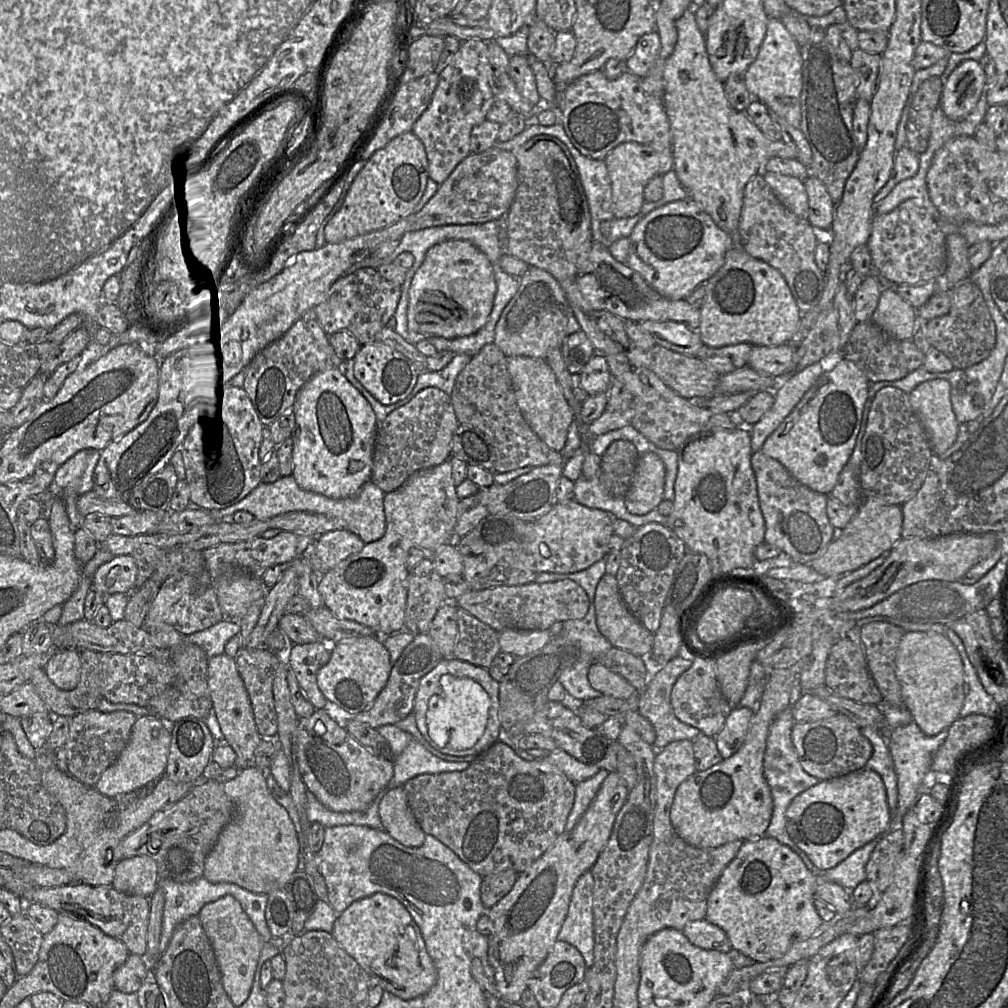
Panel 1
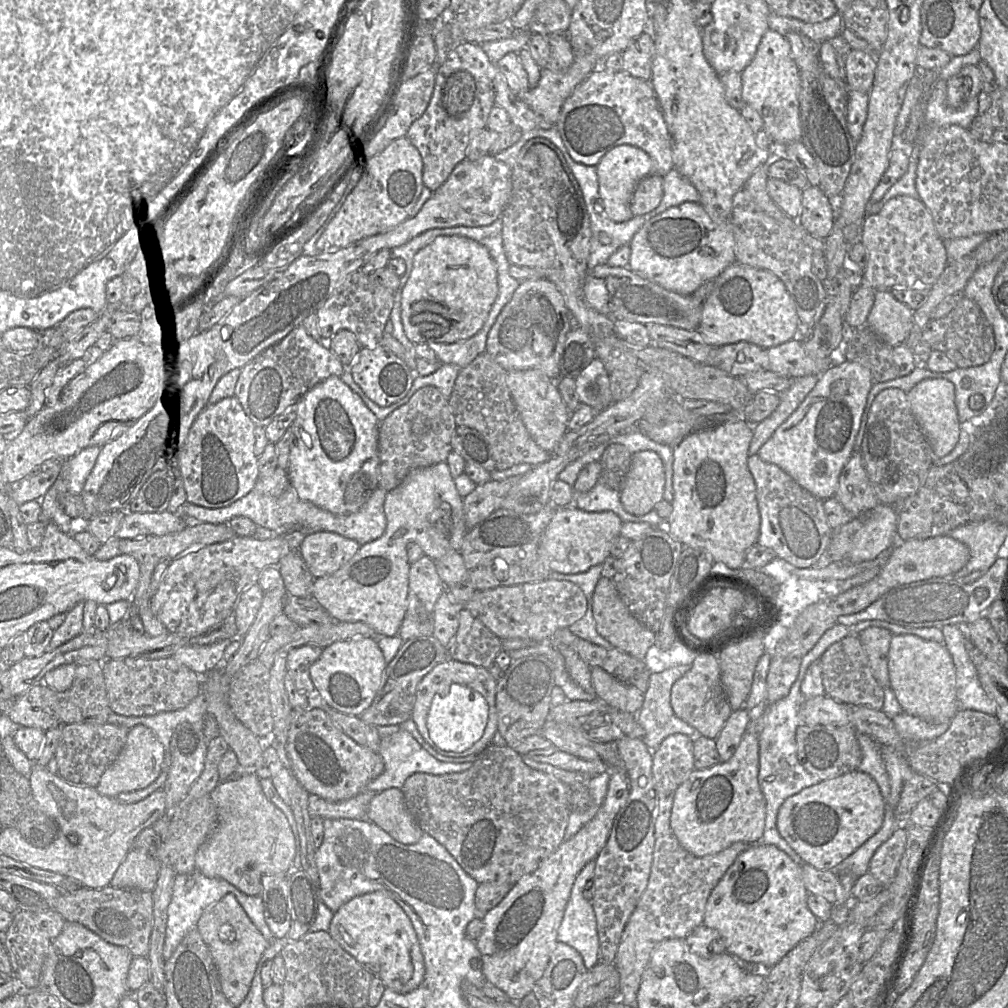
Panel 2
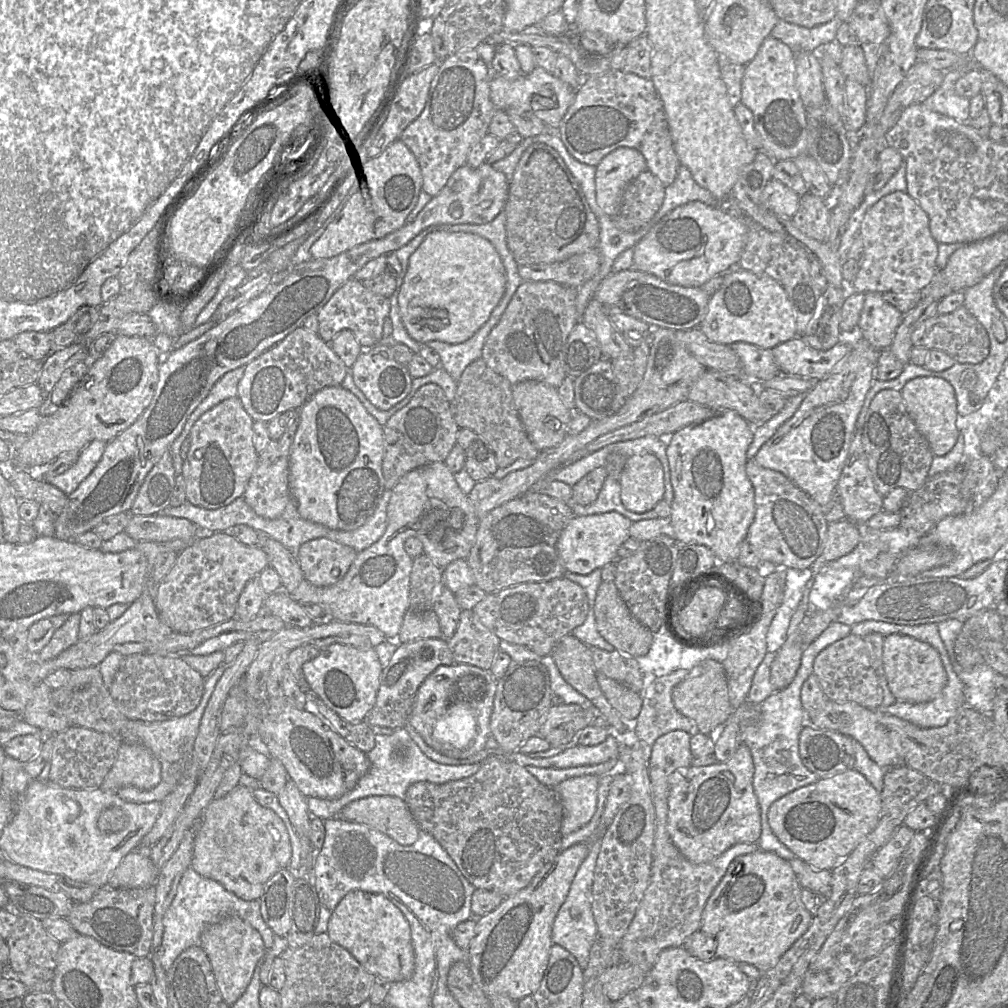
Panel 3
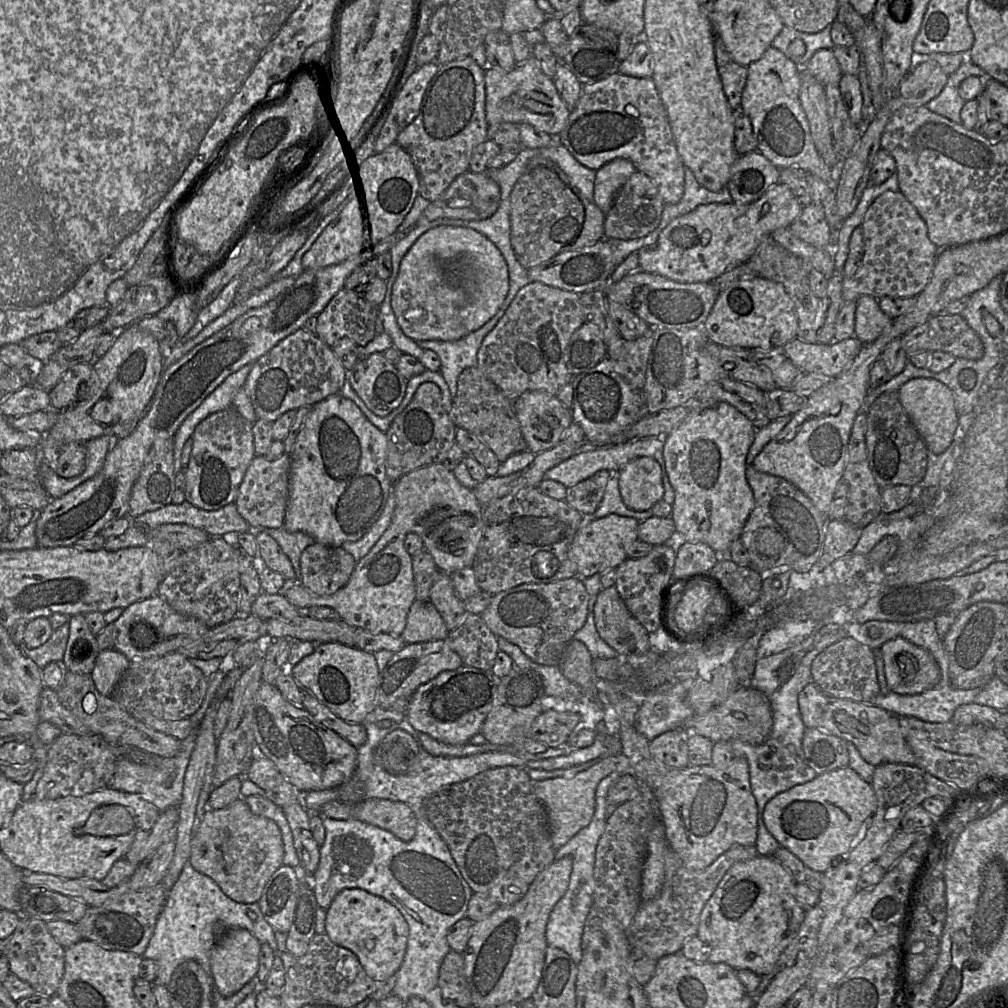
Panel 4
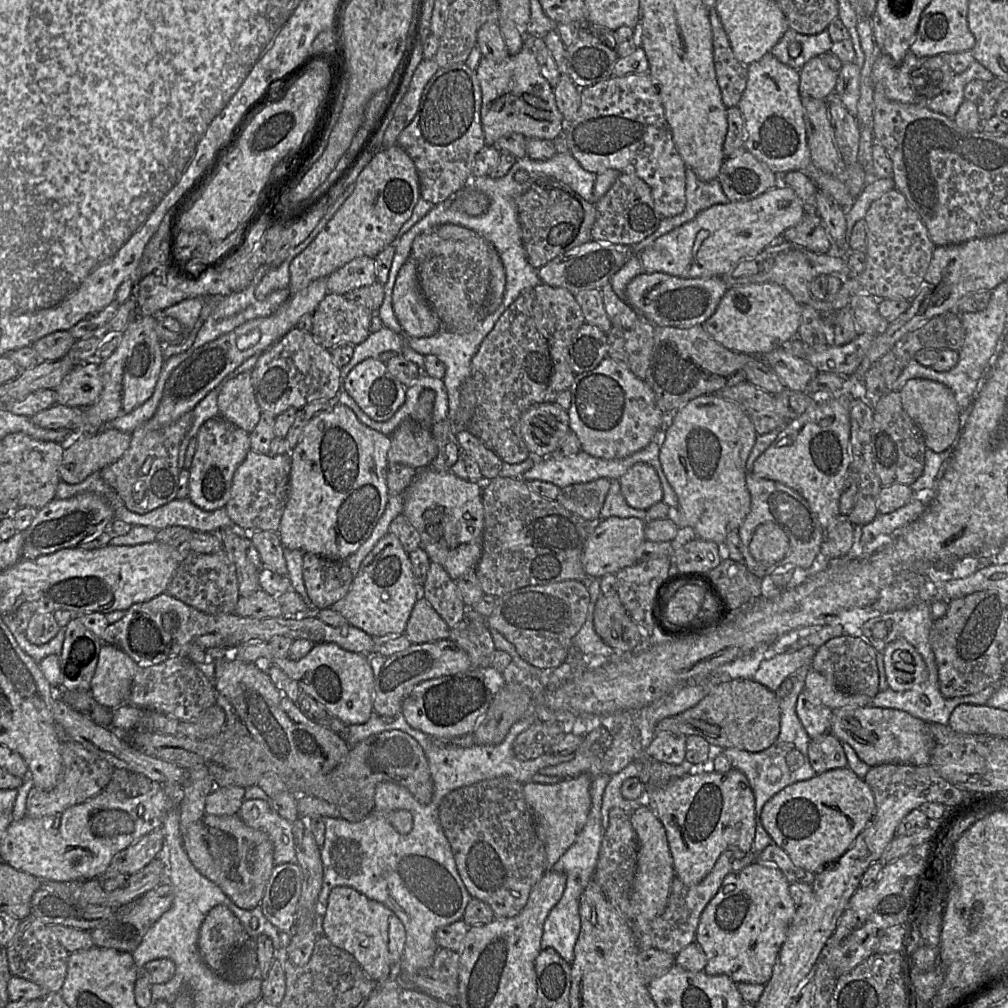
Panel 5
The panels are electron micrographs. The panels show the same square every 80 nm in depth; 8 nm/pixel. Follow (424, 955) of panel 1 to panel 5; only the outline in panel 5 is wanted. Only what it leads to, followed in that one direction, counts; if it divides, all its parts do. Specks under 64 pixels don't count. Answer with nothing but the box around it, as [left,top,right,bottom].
[323,886,406,981]

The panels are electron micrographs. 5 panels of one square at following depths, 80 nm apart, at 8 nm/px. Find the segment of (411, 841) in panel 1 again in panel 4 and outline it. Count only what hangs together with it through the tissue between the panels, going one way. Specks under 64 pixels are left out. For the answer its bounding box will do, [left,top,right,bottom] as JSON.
[317,798,416,842]

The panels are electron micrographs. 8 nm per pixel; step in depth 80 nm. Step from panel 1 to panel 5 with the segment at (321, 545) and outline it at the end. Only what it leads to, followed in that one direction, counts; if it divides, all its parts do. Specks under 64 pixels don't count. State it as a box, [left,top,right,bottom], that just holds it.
[302,553,354,610]

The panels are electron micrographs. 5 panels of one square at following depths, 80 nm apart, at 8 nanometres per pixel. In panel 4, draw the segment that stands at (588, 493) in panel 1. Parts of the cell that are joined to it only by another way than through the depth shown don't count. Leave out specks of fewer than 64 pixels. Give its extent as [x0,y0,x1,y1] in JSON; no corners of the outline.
[586,473,653,521]

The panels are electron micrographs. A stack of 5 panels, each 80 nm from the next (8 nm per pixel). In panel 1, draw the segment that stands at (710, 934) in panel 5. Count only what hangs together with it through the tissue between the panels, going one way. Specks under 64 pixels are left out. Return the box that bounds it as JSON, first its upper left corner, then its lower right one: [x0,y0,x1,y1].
[705,836,824,962]

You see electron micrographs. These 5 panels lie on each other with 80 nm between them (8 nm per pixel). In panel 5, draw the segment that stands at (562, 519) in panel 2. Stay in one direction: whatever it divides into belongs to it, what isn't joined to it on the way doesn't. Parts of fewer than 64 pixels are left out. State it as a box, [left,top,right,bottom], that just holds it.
[582,516,646,578]

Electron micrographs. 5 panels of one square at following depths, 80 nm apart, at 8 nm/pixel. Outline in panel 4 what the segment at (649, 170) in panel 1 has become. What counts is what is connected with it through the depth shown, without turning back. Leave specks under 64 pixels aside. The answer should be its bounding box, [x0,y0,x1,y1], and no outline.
[594,158,635,215]

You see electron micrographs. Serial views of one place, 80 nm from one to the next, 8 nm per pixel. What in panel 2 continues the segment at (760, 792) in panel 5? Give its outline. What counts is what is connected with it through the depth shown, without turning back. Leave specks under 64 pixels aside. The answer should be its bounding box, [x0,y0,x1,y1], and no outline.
[752,623,850,866]

